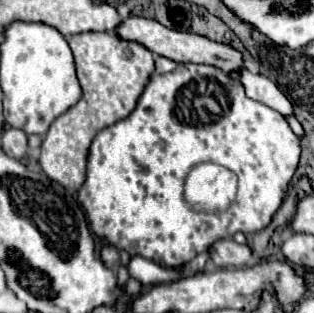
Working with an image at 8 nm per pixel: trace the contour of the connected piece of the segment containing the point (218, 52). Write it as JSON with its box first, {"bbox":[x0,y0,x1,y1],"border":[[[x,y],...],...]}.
{"bbox":[117,18,243,72],"border":[[[127,18],[119,28],[117,34],[125,40],[133,40],[143,44],[145,48],[149,48],[151,52],[159,54],[159,56],[167,56],[175,62],[195,62],[195,64],[211,64],[221,68],[223,72],[239,72],[243,70],[243,54],[239,50],[235,50],[231,44],[223,44],[223,42],[215,42],[209,40],[207,36],[201,34],[193,34],[193,32],[181,32],[181,30],[173,30],[167,28],[163,24],[159,24],[157,20],[145,20],[145,18]]]}

